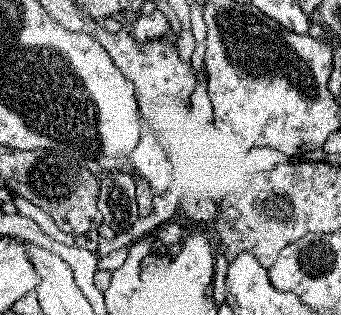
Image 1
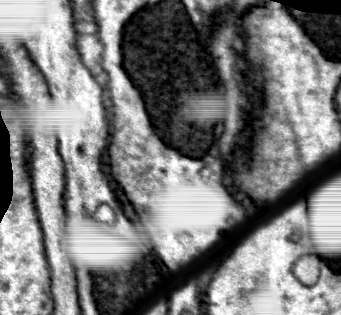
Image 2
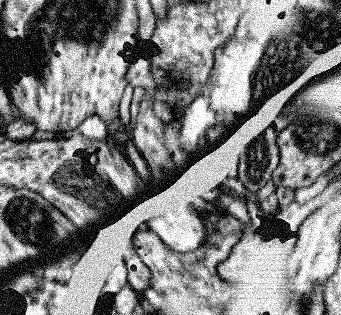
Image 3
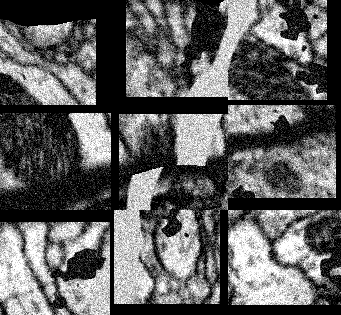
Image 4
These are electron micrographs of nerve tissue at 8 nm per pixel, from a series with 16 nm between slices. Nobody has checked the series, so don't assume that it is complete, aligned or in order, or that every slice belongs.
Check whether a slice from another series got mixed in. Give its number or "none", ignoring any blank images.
2

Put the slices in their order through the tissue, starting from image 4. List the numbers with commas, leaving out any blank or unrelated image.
4, 1, 3

